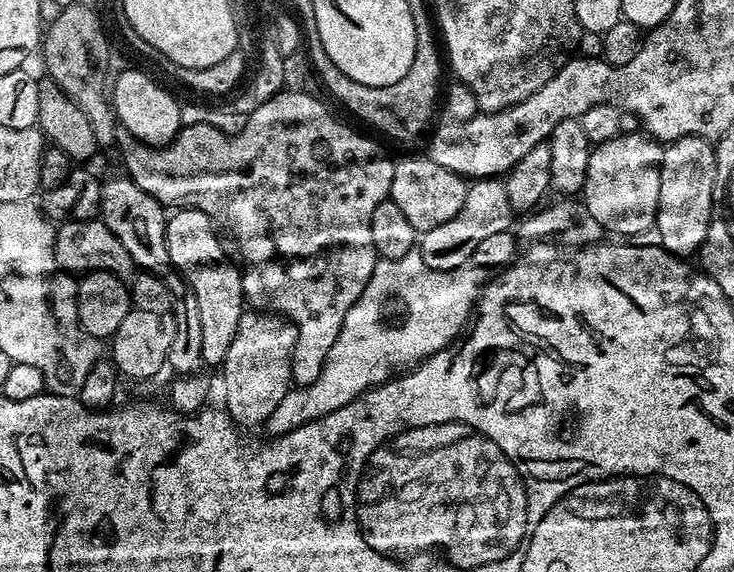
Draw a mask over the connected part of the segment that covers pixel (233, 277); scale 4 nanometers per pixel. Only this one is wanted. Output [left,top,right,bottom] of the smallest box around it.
[166,208,246,365]

